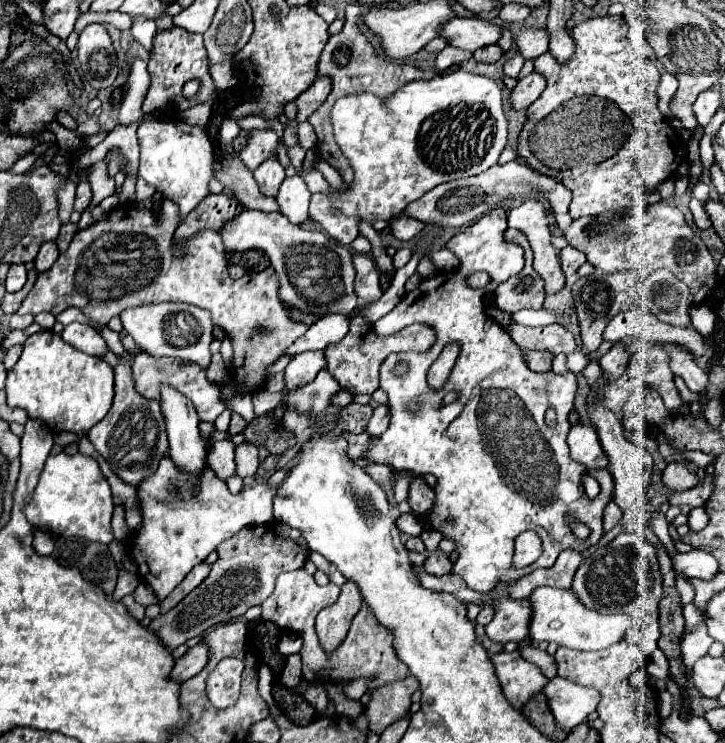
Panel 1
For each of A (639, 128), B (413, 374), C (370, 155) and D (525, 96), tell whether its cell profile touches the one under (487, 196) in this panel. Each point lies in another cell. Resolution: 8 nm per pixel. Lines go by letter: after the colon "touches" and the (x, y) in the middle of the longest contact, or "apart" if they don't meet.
A: touches (557, 181)
B: touches (481, 216)
C: touches (447, 183)
D: apart

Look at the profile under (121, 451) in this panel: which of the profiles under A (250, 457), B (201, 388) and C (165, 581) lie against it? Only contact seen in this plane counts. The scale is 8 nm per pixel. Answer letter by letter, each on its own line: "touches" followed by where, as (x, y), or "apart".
A: apart
B: touches (136, 387)
C: touches (154, 471)

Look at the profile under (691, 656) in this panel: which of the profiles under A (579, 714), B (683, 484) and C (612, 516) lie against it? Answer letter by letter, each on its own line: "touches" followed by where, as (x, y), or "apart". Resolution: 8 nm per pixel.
A: apart
B: apart
C: apart

